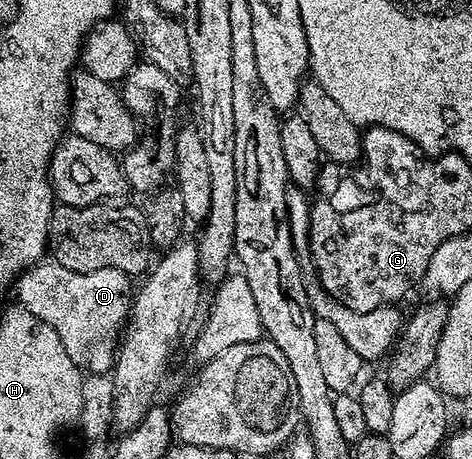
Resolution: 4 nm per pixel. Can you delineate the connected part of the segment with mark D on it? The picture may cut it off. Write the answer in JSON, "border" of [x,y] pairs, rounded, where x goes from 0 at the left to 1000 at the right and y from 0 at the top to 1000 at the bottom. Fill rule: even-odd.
{"border":[[[89,569],[36,610],[36,658],[110,712],[140,769],[172,804],[227,815],[244,793],[246,754],[275,684],[278,606],[248,584],[161,593],[112,569]]]}

